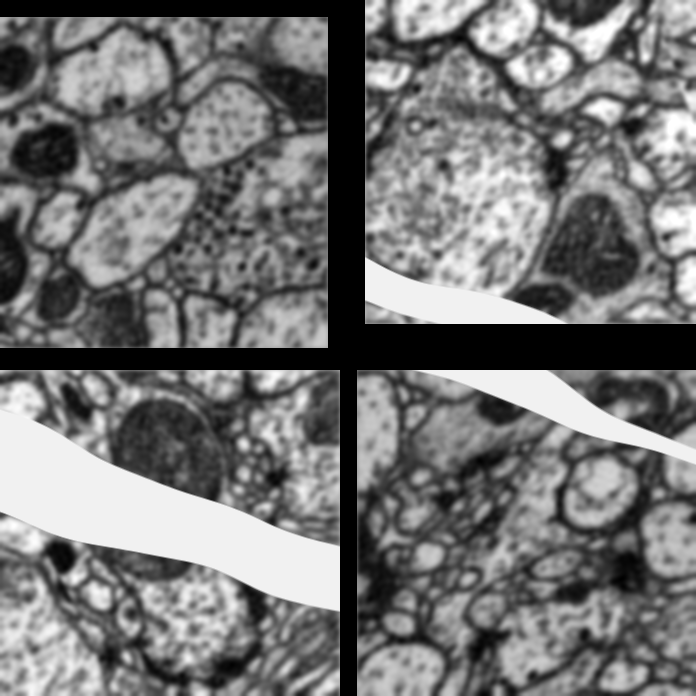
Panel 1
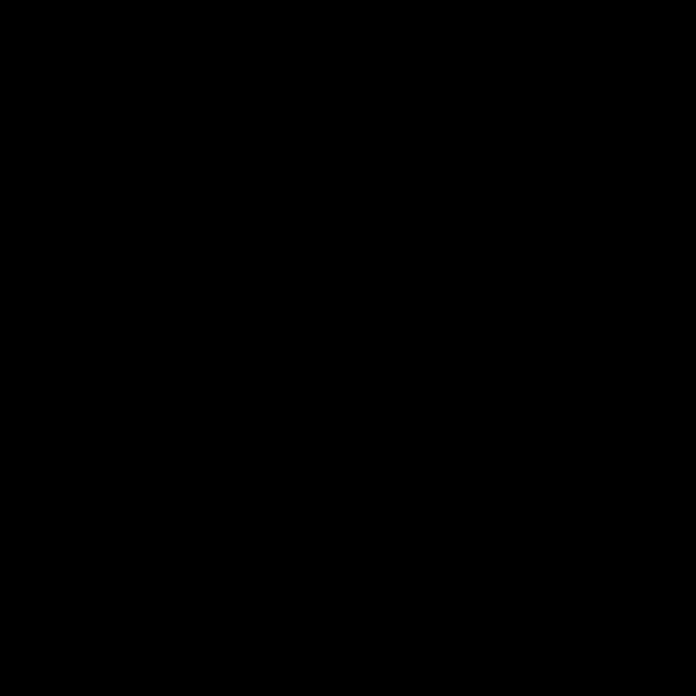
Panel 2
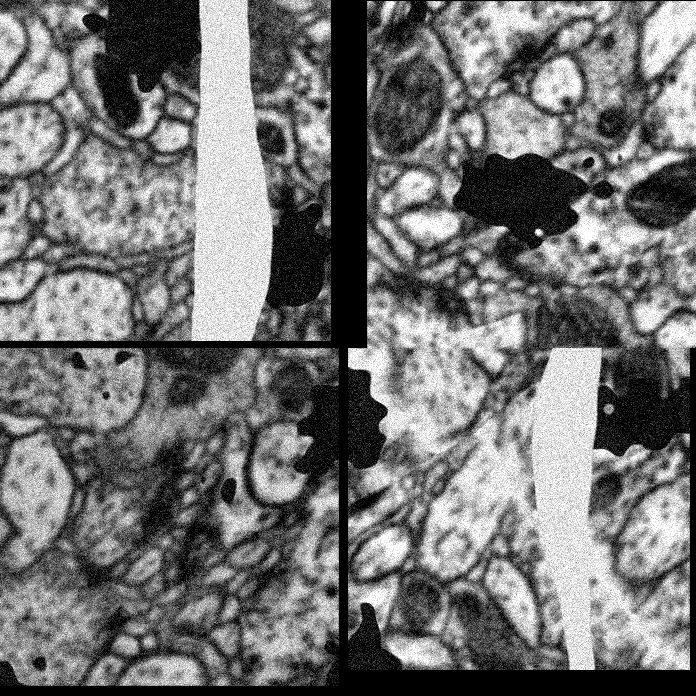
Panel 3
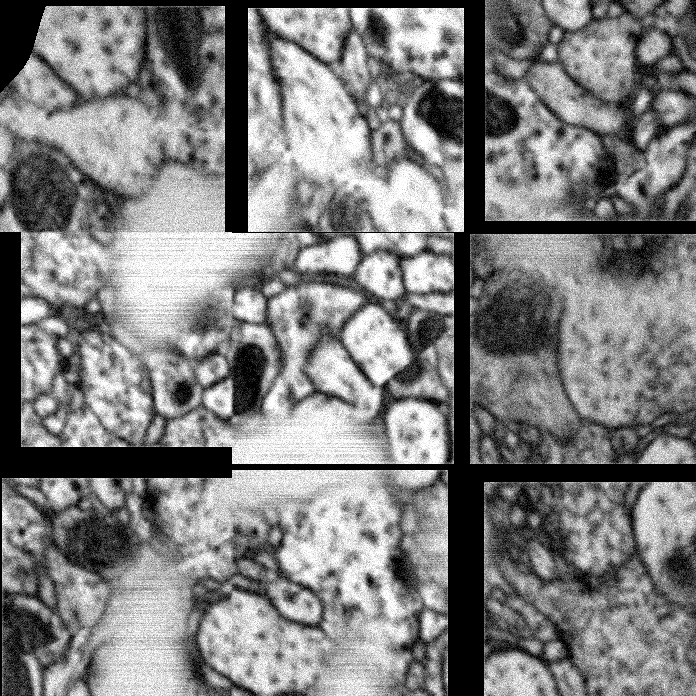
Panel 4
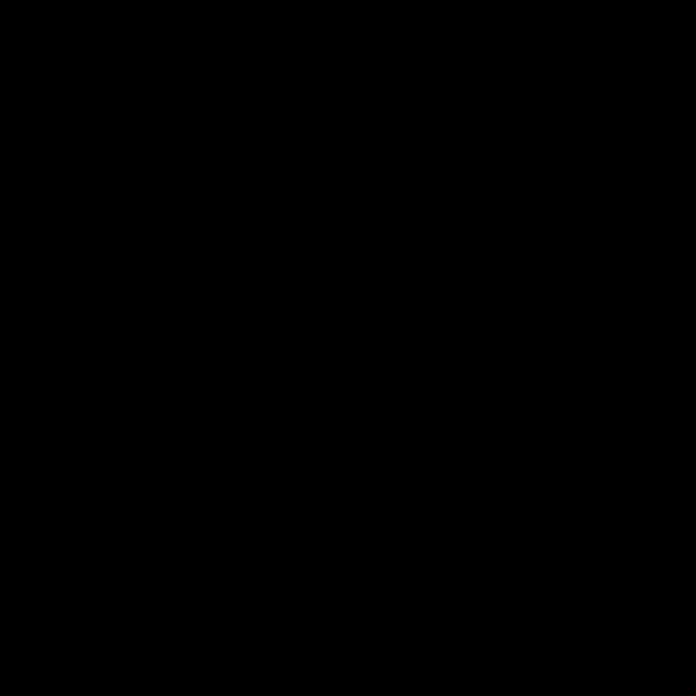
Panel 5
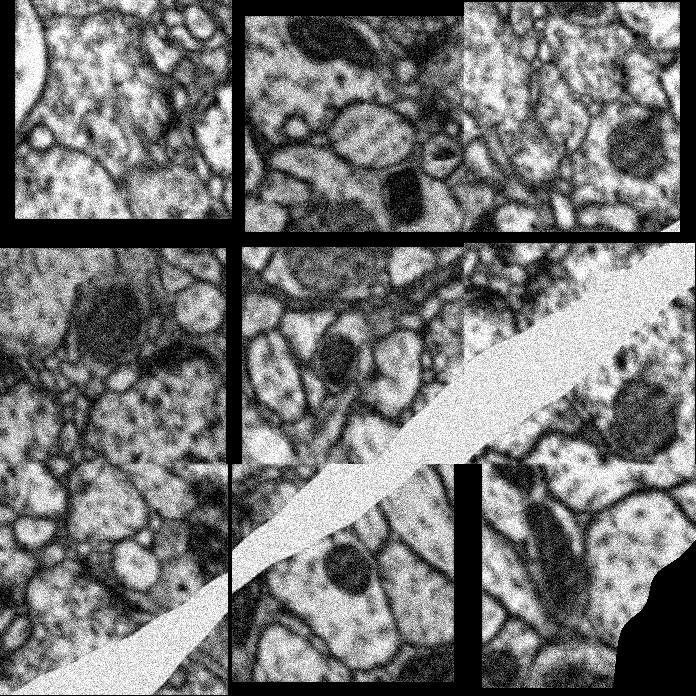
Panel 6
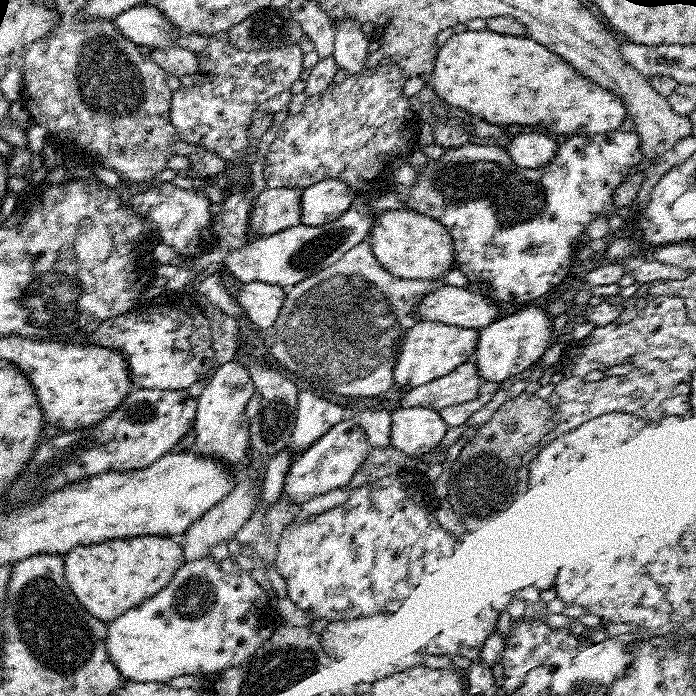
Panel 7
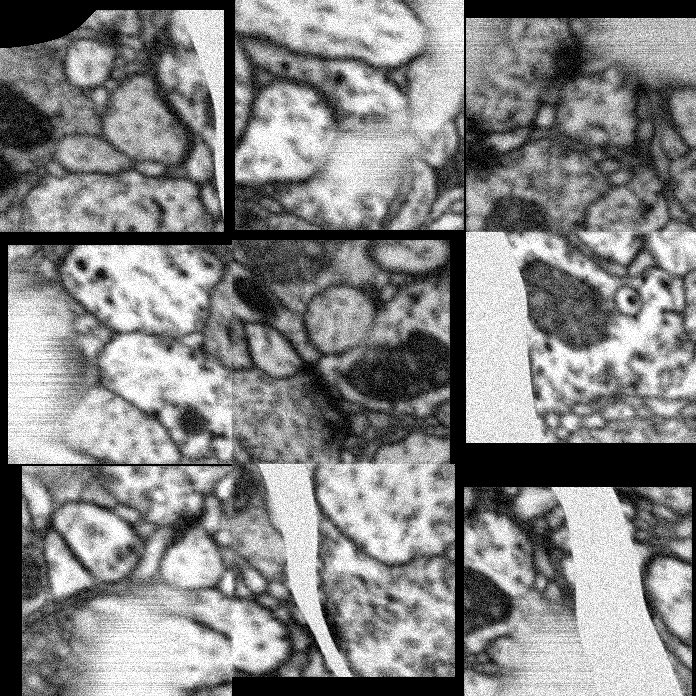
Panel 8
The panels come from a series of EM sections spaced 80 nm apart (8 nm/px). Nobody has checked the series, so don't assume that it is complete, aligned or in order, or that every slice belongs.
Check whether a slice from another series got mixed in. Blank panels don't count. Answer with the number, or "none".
none

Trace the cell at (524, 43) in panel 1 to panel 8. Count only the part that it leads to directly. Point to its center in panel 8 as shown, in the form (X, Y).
(614, 234)

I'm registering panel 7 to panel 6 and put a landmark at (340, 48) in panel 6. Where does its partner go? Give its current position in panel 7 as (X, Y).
(494, 188)

